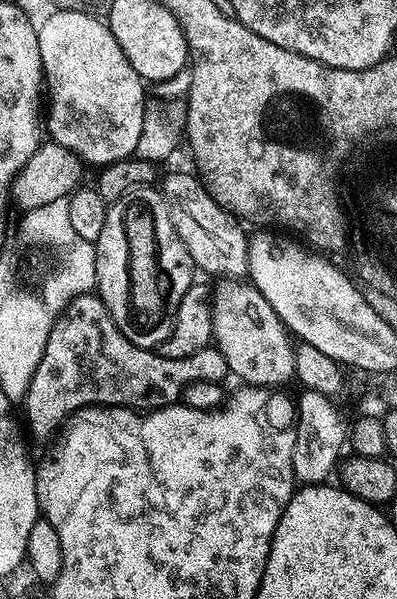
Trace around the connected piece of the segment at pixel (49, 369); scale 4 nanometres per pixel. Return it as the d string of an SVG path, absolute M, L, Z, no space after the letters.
M98 294L78 295L60 312L51 327L49 341L45 341L45 353L29 381L21 406L27 410L27 427L39 439L47 439L55 430L58 432L76 411L86 407L129 407L132 411L146 413L159 407L178 404L183 392L192 383L222 384L229 372L225 357L218 347L212 345L197 352L193 357L170 359L158 350L138 347L117 329L109 309L99 299Z

